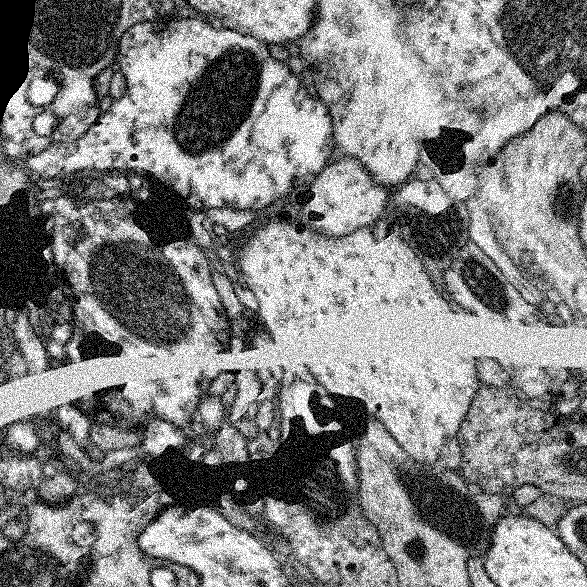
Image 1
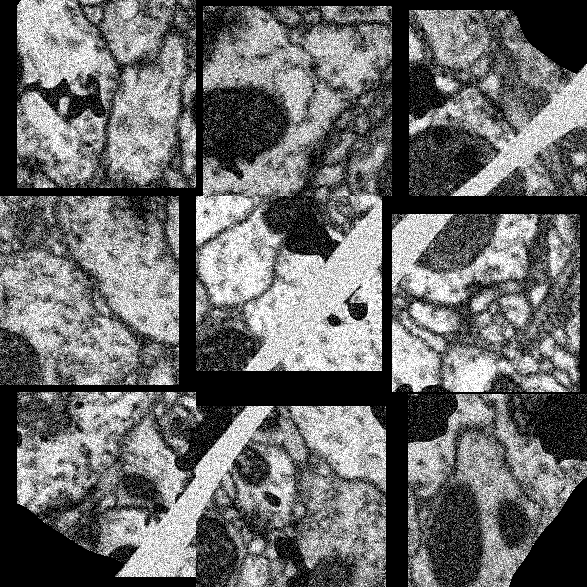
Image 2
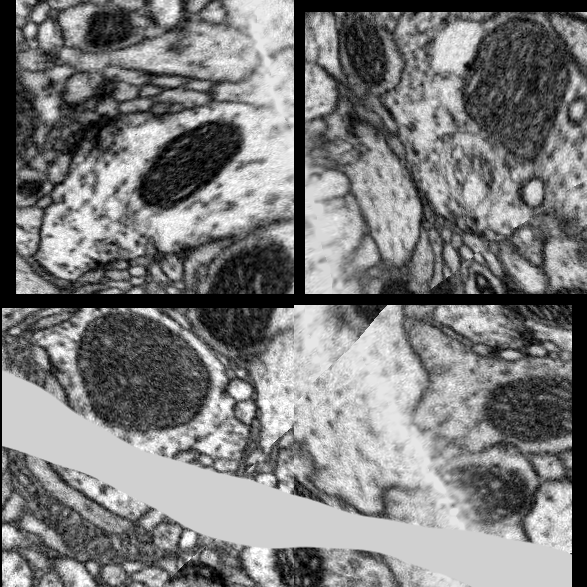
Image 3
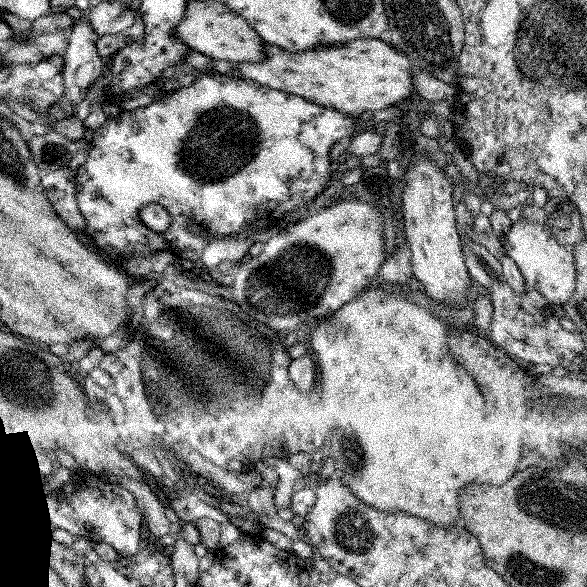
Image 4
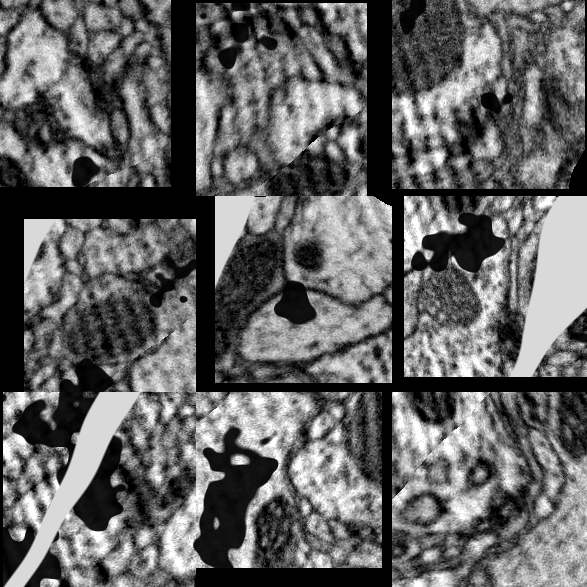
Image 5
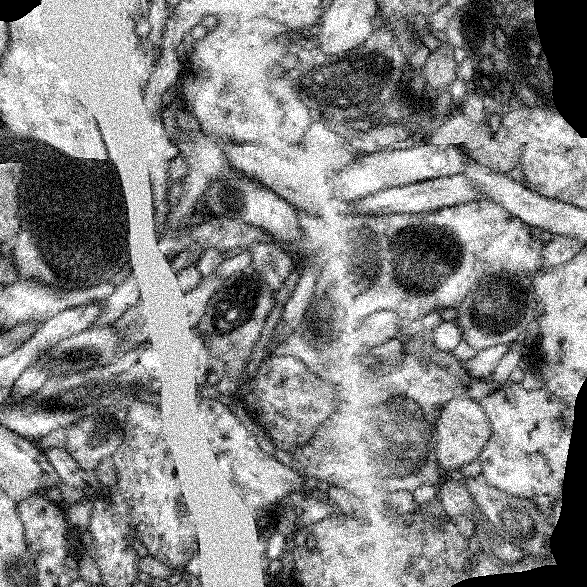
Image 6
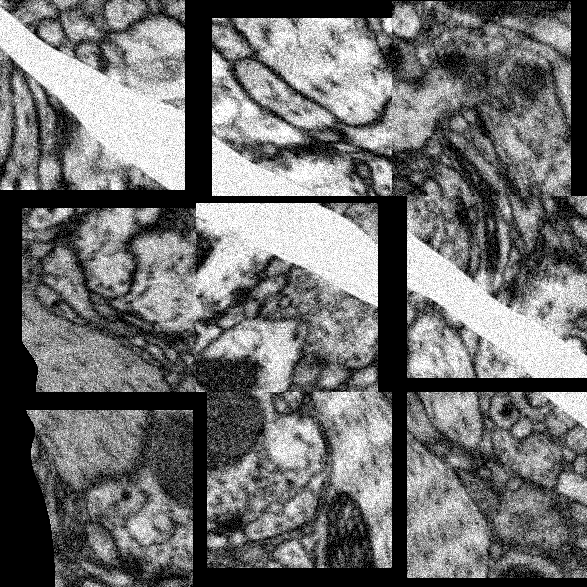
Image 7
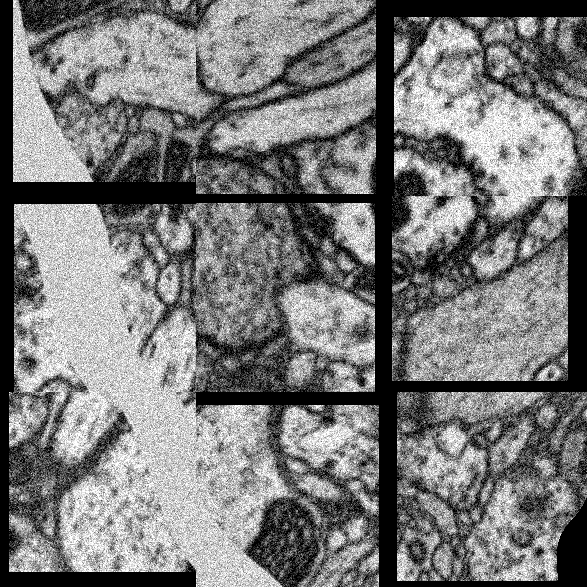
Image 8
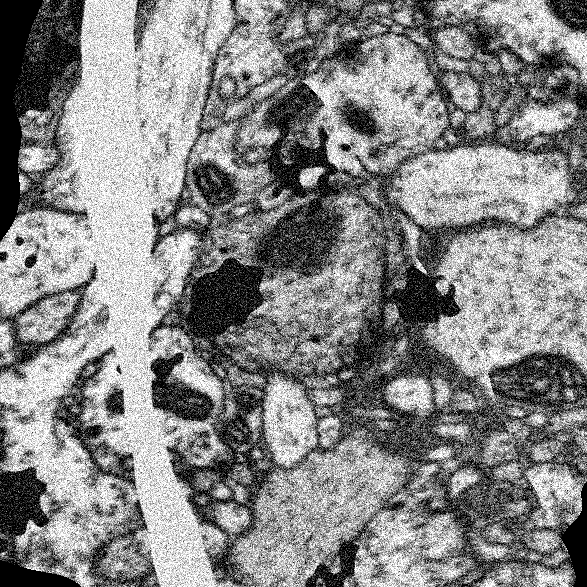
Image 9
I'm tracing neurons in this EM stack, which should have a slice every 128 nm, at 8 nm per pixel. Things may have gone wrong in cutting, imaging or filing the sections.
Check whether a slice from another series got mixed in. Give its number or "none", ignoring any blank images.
6

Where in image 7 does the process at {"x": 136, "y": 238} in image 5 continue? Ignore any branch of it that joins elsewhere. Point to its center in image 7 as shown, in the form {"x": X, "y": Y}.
{"x": 537, "y": 460}

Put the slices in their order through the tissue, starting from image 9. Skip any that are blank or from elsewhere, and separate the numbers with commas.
9, 8, 7, 5, 4, 3, 2, 1

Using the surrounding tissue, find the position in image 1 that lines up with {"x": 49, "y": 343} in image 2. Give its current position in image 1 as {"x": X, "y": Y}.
{"x": 486, "y": 56}

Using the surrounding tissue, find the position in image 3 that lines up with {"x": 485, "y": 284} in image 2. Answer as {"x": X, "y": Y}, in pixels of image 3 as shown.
{"x": 185, "y": 443}

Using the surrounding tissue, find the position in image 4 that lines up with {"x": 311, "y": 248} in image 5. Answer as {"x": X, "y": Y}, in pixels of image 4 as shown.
{"x": 346, "y": 1}

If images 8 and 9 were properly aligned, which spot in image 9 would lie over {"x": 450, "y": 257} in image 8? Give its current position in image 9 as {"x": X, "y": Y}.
{"x": 221, "y": 469}

